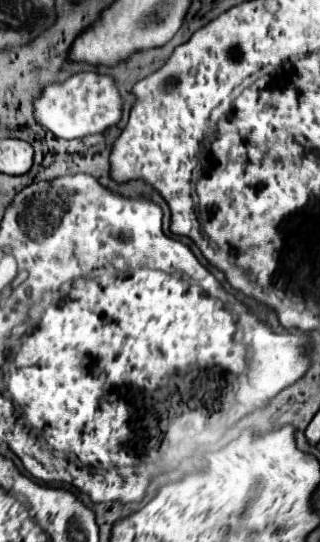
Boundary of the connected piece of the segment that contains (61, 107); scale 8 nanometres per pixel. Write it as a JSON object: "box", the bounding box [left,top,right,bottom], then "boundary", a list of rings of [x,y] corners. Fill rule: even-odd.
{"box":[34,71,124,138],"boundary":[[[94,71],[70,74],[64,82],[44,84],[38,98],[34,98],[34,118],[38,124],[54,132],[58,138],[84,138],[90,134],[98,134],[106,130],[106,124],[114,126],[122,118],[124,98],[117,90],[112,76]]]}

